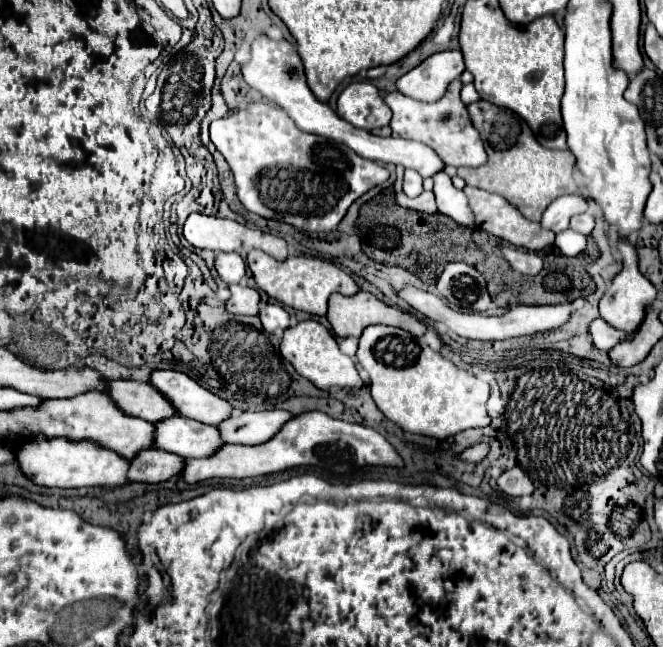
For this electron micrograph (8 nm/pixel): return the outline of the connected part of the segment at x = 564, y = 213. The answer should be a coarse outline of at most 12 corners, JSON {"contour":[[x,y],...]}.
{"contour":[[582,193],[558,197],[546,207],[540,225],[562,233],[570,217],[584,213]]}

